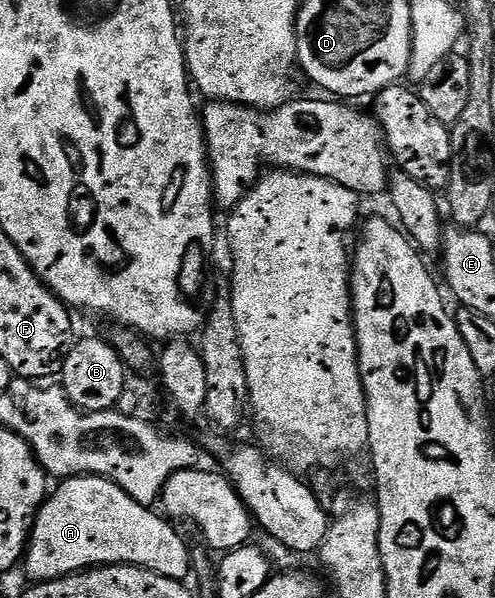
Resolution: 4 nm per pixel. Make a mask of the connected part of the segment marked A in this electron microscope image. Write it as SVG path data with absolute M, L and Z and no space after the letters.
M96 476L70 477L58 485L38 511L29 534L23 568L30 582L54 581L99 565L134 565L167 579L178 579L177 569L190 568L189 545L177 534L178 526L137 503L123 487Z

